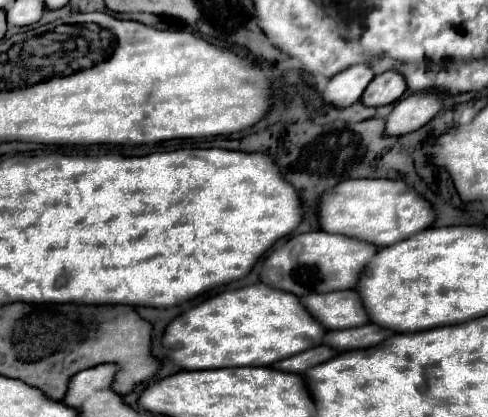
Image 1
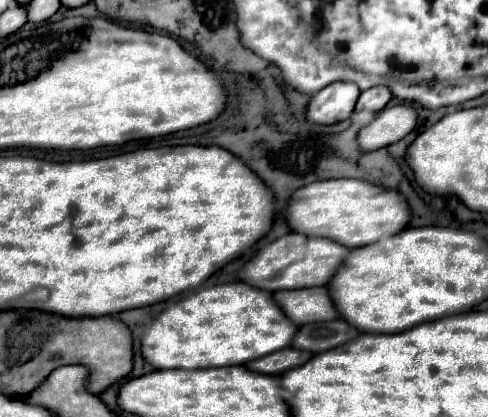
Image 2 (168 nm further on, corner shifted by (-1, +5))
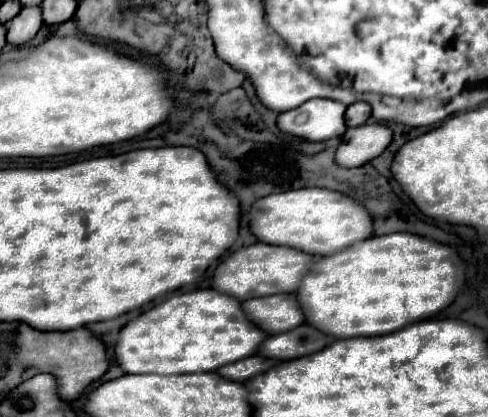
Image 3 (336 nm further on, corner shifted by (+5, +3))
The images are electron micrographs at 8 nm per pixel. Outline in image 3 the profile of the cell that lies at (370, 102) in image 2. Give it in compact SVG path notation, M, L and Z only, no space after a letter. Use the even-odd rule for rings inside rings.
M353 103L345 111L345 125L347 127L359 127L367 123L371 117L371 107L369 103Z

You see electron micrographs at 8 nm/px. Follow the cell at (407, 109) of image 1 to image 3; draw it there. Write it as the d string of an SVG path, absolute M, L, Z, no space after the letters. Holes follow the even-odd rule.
M365 123L347 129L335 153L335 163L345 169L361 167L371 159L379 157L391 143L391 137L391 129L383 123Z

